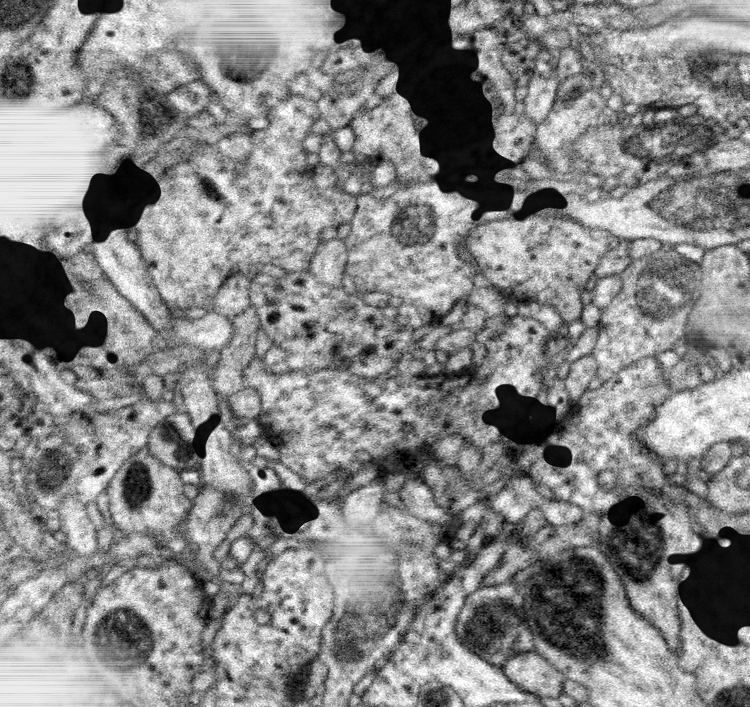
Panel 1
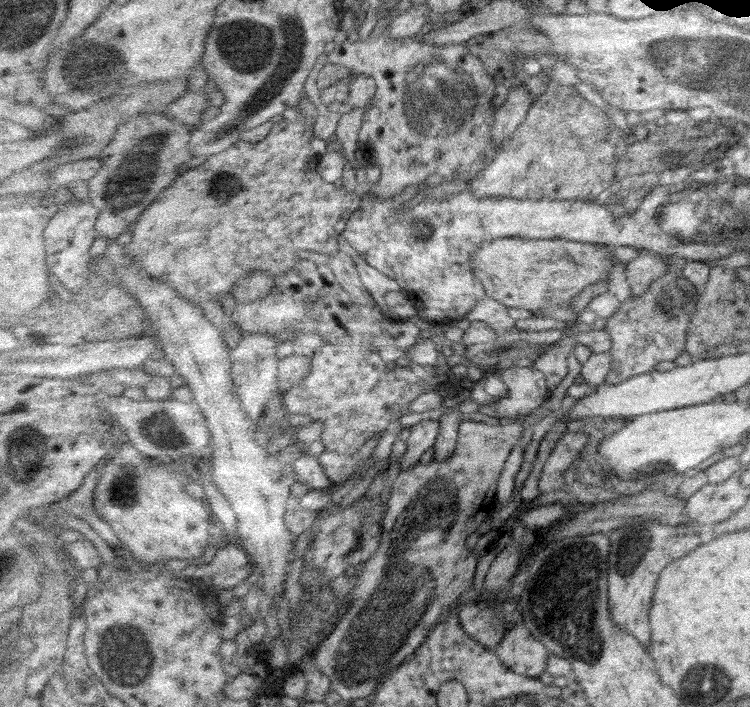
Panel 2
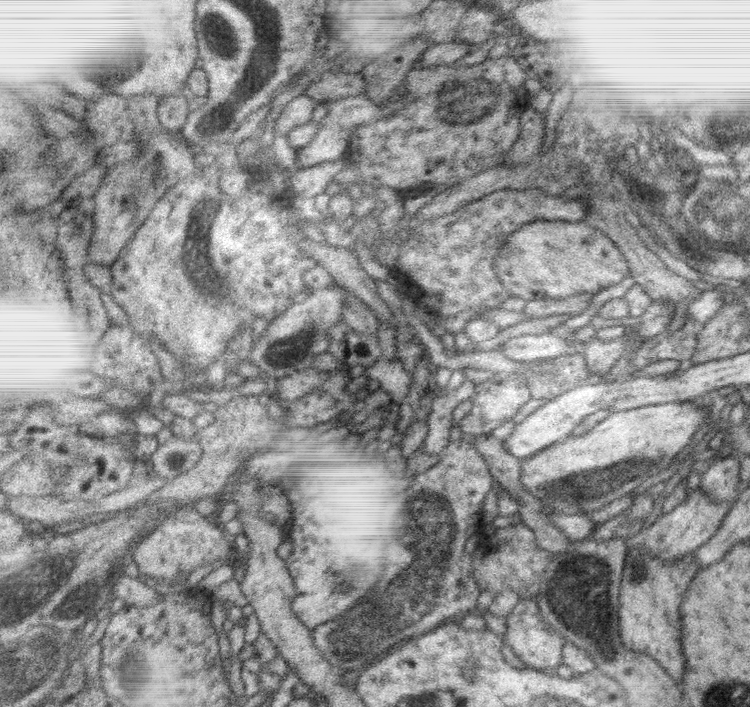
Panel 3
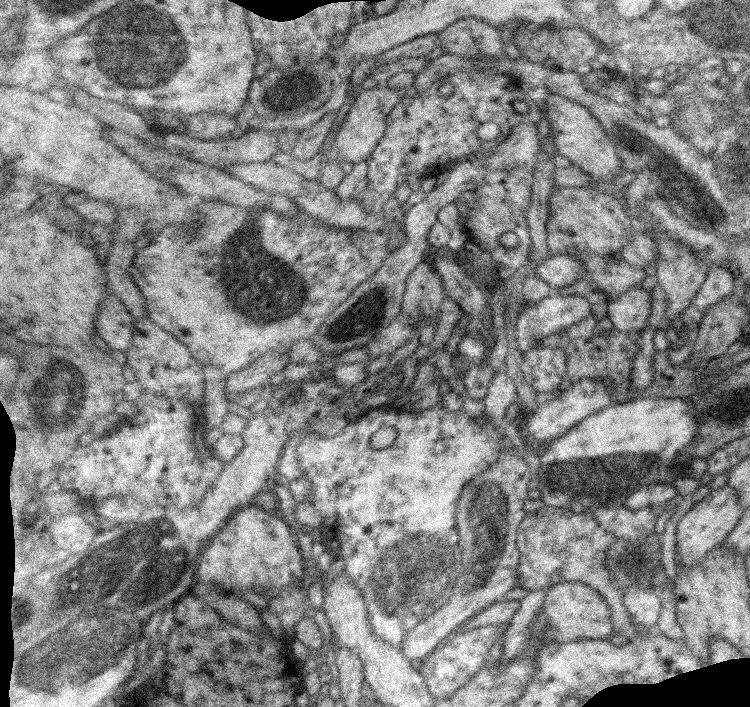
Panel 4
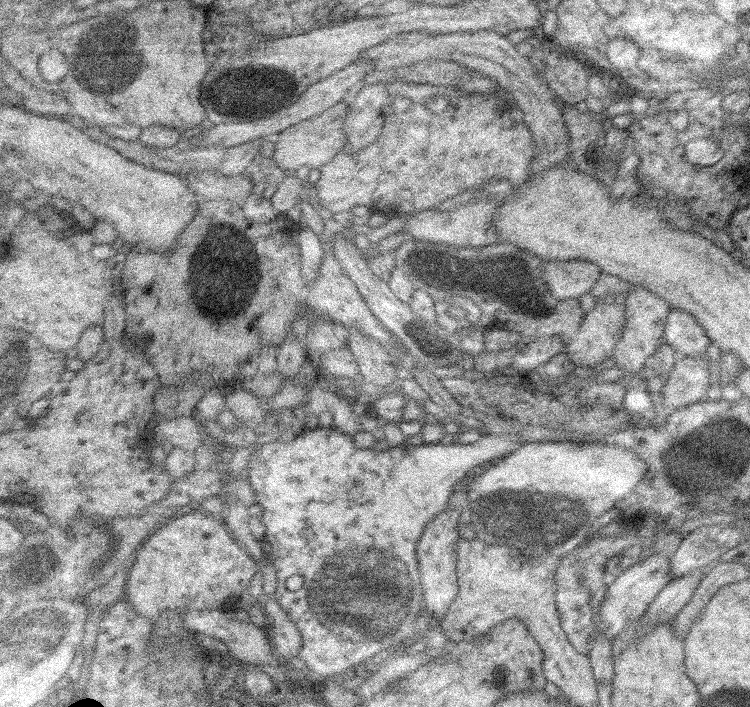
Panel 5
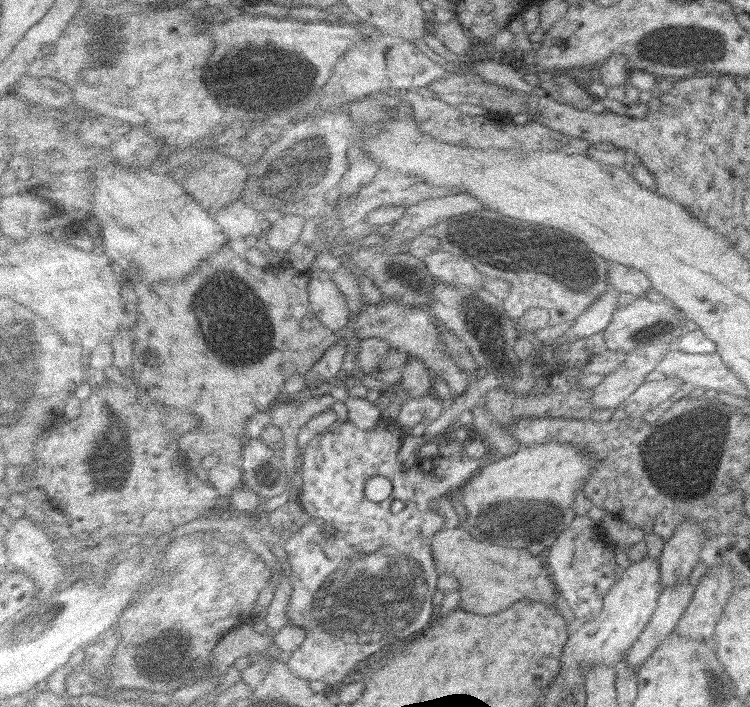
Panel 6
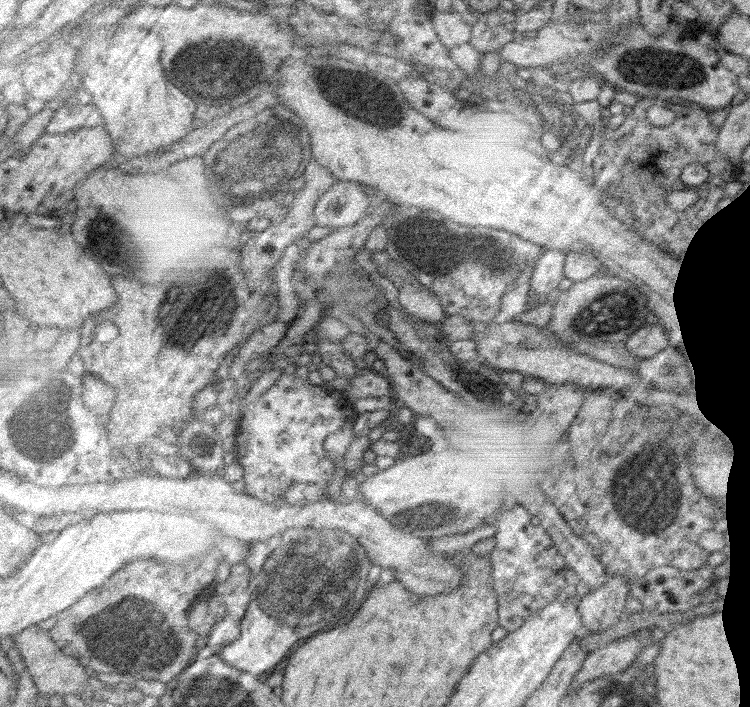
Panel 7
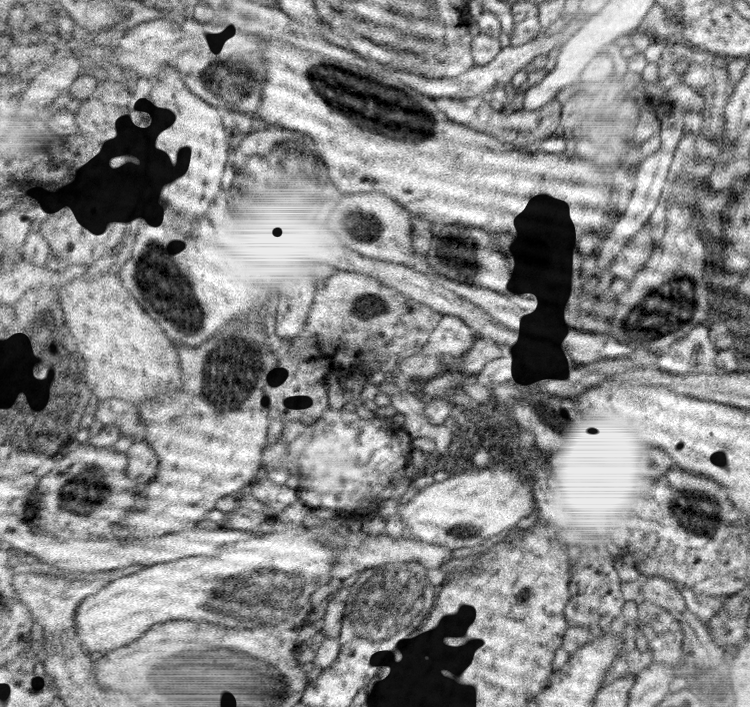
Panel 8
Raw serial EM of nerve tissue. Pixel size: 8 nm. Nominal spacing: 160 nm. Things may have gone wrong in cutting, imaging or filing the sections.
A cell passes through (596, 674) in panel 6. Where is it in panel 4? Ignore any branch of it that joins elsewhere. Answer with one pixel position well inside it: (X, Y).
(559, 547)

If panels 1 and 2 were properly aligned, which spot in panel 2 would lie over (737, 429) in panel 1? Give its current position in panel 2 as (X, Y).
(746, 435)

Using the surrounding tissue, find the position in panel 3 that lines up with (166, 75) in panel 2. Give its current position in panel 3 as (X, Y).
(162, 60)

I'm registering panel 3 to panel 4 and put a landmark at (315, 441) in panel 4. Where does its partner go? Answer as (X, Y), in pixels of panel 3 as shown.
(274, 459)

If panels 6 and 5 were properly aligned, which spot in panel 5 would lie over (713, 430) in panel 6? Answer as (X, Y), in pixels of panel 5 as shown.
(740, 451)

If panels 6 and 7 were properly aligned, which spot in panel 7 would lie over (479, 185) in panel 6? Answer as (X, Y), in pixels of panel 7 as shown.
(431, 183)

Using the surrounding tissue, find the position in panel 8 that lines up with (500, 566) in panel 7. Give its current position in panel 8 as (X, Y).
(559, 574)

